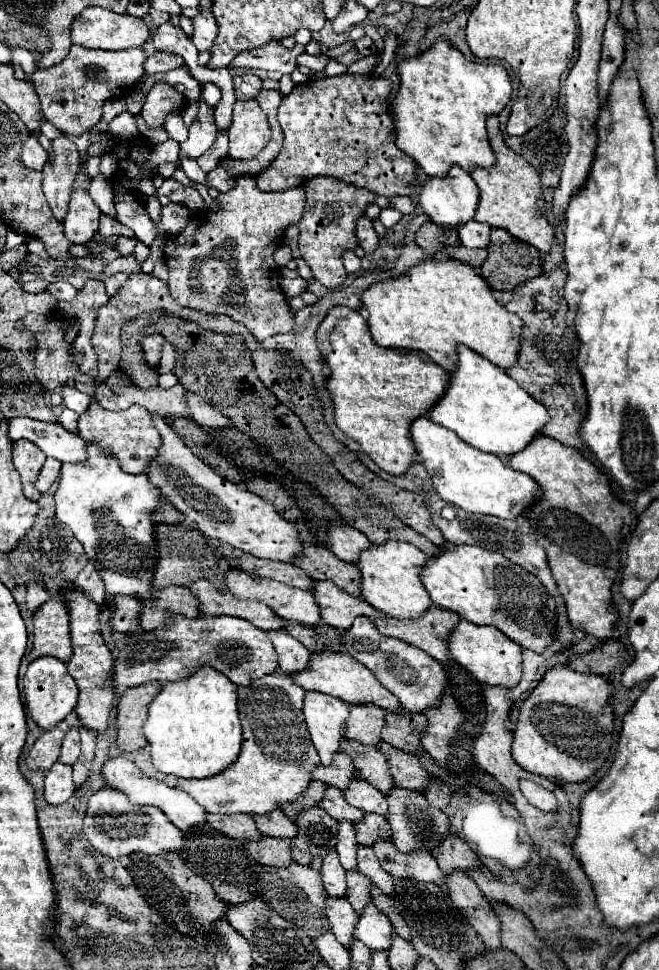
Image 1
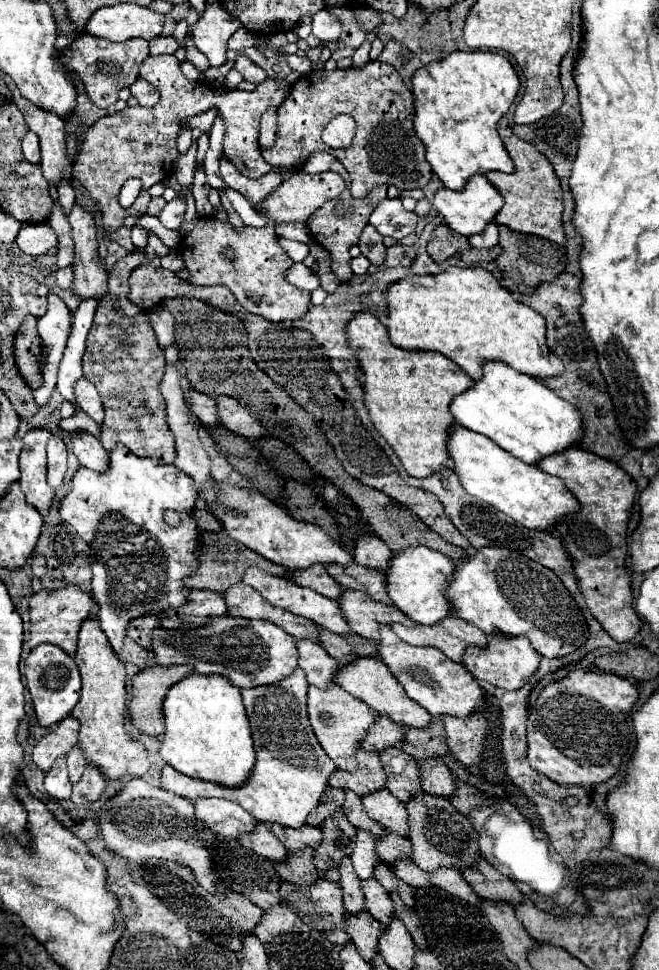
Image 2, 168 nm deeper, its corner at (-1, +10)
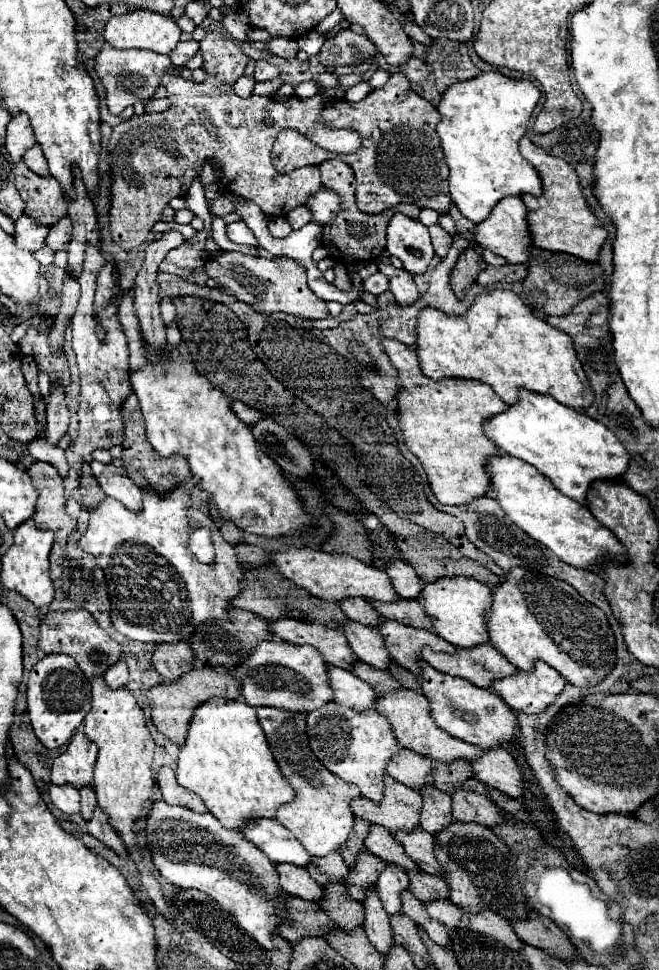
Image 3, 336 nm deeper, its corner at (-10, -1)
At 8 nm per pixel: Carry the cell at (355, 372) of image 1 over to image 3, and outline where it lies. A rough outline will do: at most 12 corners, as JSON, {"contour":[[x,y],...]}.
{"contour":[[396,339],[396,417],[436,499],[486,495],[508,405],[482,381],[432,381]]}

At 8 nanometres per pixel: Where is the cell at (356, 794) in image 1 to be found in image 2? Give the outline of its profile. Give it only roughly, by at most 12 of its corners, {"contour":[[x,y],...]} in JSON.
{"contour":[[389,790],[363,798],[367,814],[409,838],[409,814]]}

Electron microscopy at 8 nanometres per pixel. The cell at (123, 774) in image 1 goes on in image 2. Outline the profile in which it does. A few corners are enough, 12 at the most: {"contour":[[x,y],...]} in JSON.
{"contour":[[199,798],[197,818],[223,838],[253,832],[257,818],[231,800]]}

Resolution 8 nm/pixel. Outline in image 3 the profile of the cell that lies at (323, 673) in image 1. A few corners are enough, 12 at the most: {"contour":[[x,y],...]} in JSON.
{"contour":[[394,689],[374,709],[402,747],[436,761],[476,759],[480,747],[450,737],[422,693]]}

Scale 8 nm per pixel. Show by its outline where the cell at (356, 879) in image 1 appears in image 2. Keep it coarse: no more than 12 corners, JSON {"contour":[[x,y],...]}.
{"contour":[[363,882],[365,910],[383,926],[395,918],[389,892]]}

